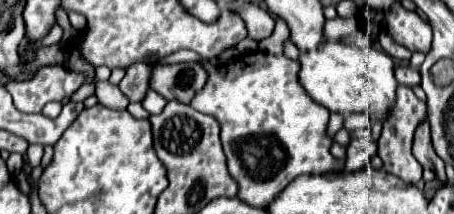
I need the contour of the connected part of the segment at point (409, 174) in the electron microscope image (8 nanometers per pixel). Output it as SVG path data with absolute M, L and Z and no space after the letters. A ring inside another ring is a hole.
M400 85L396 105L394 105L388 121L384 121L382 135L378 139L378 155L384 161L384 169L388 173L404 179L406 183L412 183L412 185L416 185L422 179L422 165L418 161L412 161L412 135L416 131L416 125L424 119L426 119L426 103L420 101L412 93L410 87Z

